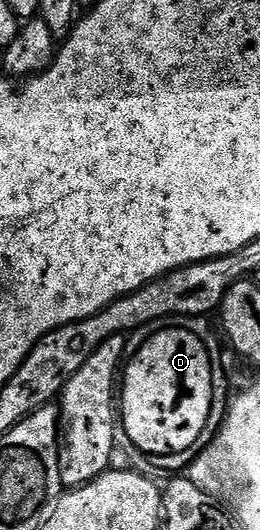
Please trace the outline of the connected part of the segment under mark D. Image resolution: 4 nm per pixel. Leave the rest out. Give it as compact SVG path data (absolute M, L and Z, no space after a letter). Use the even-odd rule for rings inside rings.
M173 327L170 329L161 329L151 334L153 337L137 351L127 362L126 368L122 373L122 433L132 440L131 448L133 450L141 449L144 453L153 453L156 457L164 457L167 453L184 453L193 444L194 446L199 442L202 431L206 427L206 419L210 419L210 403L212 402L212 372L210 371L210 359L206 347L198 339L198 335L192 333L191 328Z

